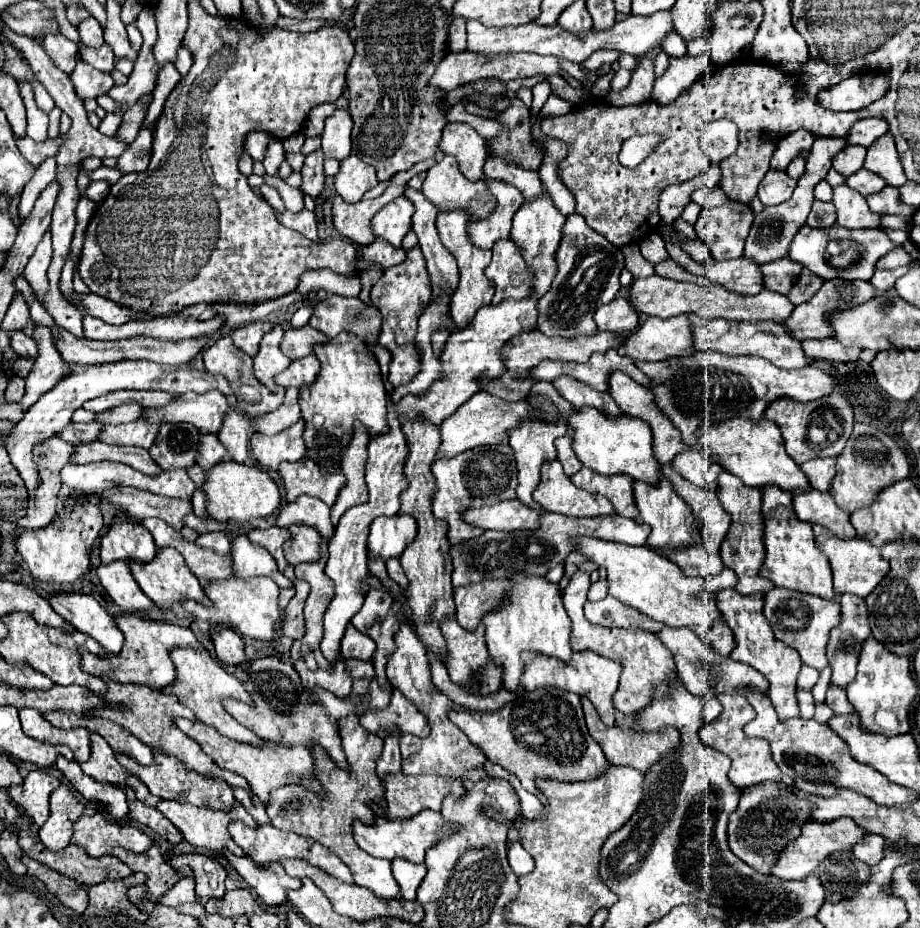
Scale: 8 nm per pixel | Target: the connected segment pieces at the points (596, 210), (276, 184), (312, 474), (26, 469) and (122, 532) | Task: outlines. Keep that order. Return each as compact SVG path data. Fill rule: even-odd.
M810 56L808 68L816 70L812 70L812 74L800 76L808 86L808 96L798 102L794 100L796 76L788 76L780 68L764 66L760 62L734 62L714 70L708 76L702 76L670 106L644 102L636 106L616 108L606 102L592 102L586 110L572 110L564 116L544 118L540 128L542 134L550 138L560 138L568 144L568 156L560 162L558 174L576 198L576 212L584 216L586 224L592 230L596 230L620 248L626 244L636 244L658 230L662 222L658 214L658 200L664 188L686 182L708 166L708 158L698 156L698 162L694 160L694 166L690 166L688 170L688 152L702 152L698 136L702 128L712 120L730 118L734 120L734 124L738 124L738 148L730 158L720 162L720 168L722 188L728 198L746 204L756 196L758 184L768 172L774 152L772 144L758 142L758 134L772 132L784 136L798 128L804 128L814 132L816 136L840 138L840 134L846 134L858 118L876 116L892 122L892 86L884 98L872 102L864 110L832 114L816 106L816 92L820 88L836 84L830 70L836 66L824 62L822 56ZM646 132L664 134L662 144L656 146L654 154L650 154L638 168L620 166L618 152L622 142L634 134Z
M264 174L262 178L264 178L264 182L266 182L268 186L272 186L272 188L276 188L276 190L278 190L280 198L284 200L284 204L286 204L286 208L288 208L290 212L300 212L300 210L304 208L302 192L300 192L298 188L288 186L282 178L268 178L268 174Z
M302 458L298 462L282 462L278 472L284 480L288 502L294 502L300 494L308 494L332 506L338 498L338 492L346 484L344 474L326 476L310 458Z
M124 360L124 362L116 362L116 364L106 364L106 366L70 366L70 374L62 382L58 382L52 390L42 394L38 398L38 402L28 410L28 414L16 424L16 428L4 440L4 448L6 448L8 456L12 458L12 464L16 466L20 478L24 480L28 494L34 496L34 492L40 484L38 466L36 466L34 454L32 454L34 446L60 434L60 430L70 424L74 410L78 410L86 400L98 398L98 396L114 392L114 390L164 390L164 392L172 392L174 396L180 396L188 390L208 392L214 388L222 390L226 396L232 394L232 386L230 386L228 378L212 376L208 372L198 372L188 363L182 364L182 366L158 366L148 360Z
M122 518L102 538L100 558L102 562L152 562L156 558L156 544L148 530Z

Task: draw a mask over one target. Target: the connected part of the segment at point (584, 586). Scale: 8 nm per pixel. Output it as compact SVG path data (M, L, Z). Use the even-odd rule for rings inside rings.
M576 572L564 590L564 608L572 620L572 636L570 636L570 646L572 650L592 650L600 656L614 658L622 662L622 676L620 676L620 686L618 692L614 694L614 708L620 710L622 714L634 714L642 710L642 706L648 702L652 694L652 682L664 680L668 674L674 672L674 658L670 650L652 634L644 630L624 630L624 628L602 628L596 624L590 624L584 618L582 606L586 602L586 594L590 588L590 576L584 572Z

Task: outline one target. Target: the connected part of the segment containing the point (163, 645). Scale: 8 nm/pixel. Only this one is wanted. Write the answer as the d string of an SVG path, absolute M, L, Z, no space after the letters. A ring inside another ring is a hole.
M124 614L116 616L116 626L124 632L124 648L118 656L108 654L106 658L98 658L86 650L82 654L82 670L92 676L106 676L120 684L142 684L152 690L162 690L176 682L176 668L170 660L170 652L178 646L192 646L198 648L198 640L190 628L166 624L166 622L150 622L148 618L140 618L138 614Z

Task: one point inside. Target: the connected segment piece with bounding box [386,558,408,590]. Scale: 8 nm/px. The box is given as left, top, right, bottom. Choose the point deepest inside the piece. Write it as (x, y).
(395, 571)

